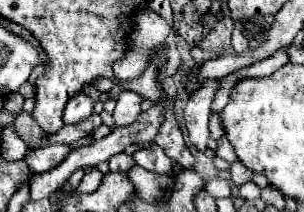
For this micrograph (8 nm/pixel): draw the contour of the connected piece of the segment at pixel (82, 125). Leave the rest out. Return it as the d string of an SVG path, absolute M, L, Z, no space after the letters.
M94 113L86 121L80 121L80 123L74 123L74 125L64 125L60 131L50 135L50 143L74 143L82 137L88 137L88 133L92 133L98 125L102 125L102 119Z

